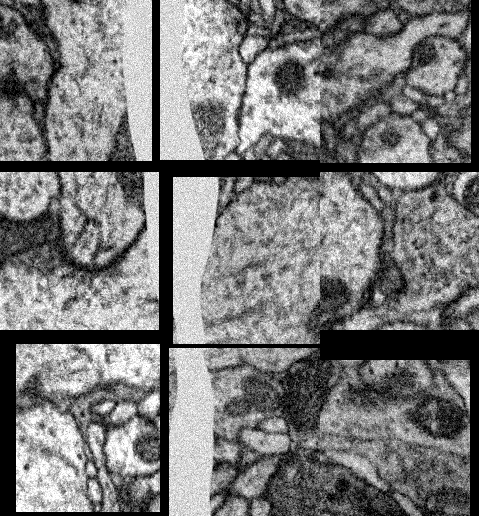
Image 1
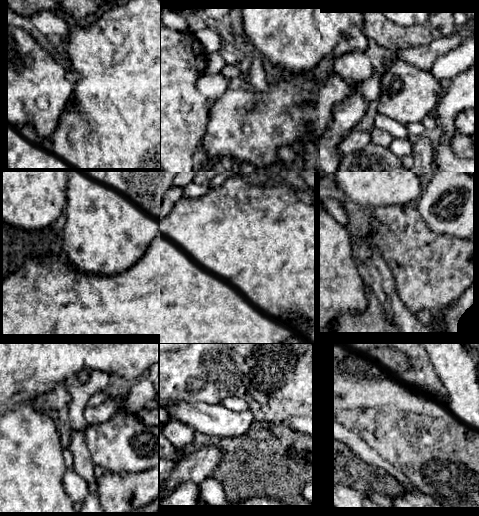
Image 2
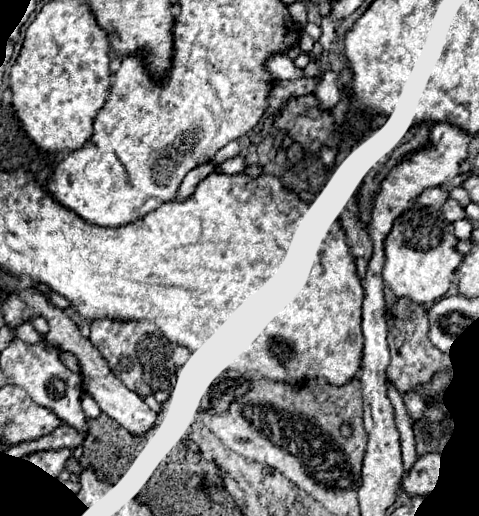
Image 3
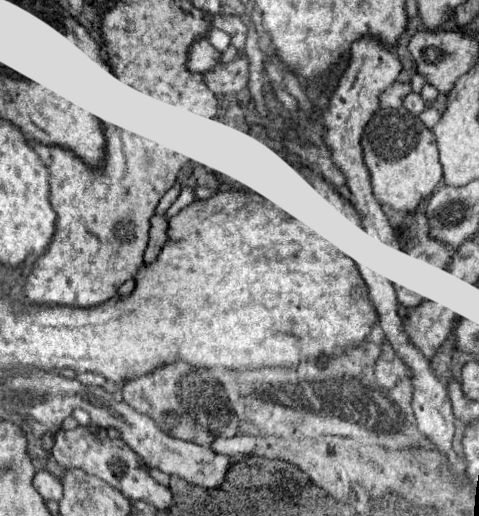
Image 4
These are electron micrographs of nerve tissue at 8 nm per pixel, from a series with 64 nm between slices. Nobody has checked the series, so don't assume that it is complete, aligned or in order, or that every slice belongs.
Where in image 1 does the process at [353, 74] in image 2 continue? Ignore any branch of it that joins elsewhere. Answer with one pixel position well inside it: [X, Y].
[382, 23]

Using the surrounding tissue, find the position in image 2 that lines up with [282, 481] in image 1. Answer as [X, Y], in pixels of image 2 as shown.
[237, 460]

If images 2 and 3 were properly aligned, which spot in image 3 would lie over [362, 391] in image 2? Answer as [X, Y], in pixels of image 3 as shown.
[264, 449]

